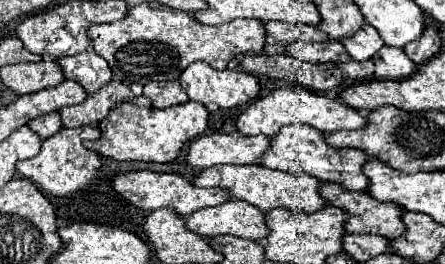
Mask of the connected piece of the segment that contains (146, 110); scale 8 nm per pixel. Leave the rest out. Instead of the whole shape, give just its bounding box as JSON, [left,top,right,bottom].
[84,96,208,162]

